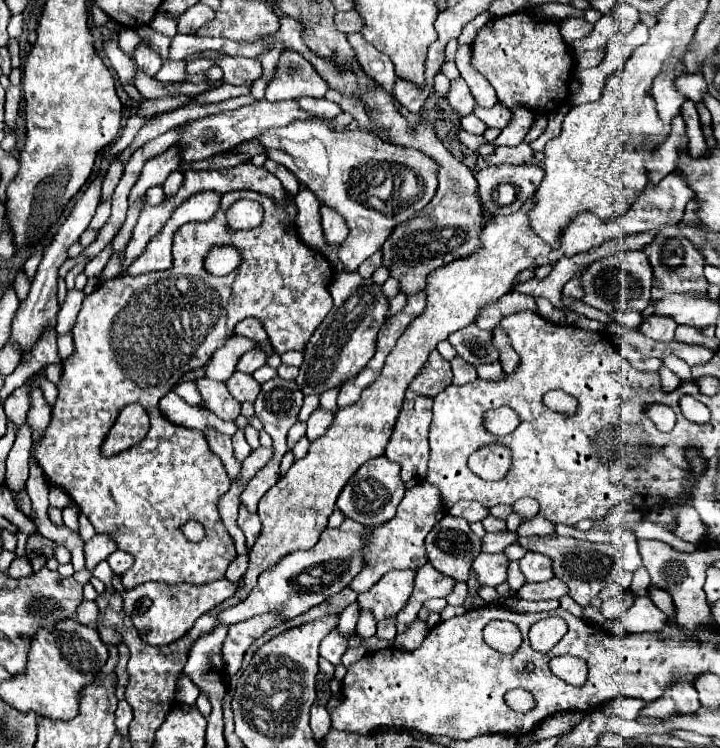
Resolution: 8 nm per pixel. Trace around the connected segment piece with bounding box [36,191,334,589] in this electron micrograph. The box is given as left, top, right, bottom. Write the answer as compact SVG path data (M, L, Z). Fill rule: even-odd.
M226 193L220 199L218 215L214 215L210 221L186 223L174 233L170 269L136 277L124 273L114 281L104 281L94 293L86 295L82 303L76 325L72 329L76 351L62 363L64 371L58 381L58 399L54 403L52 421L46 429L46 435L36 445L36 459L48 481L70 493L72 501L80 507L82 515L88 517L96 533L114 537L118 541L118 549L134 557L134 565L122 575L126 589L134 589L146 581L166 581L170 585L212 583L224 577L228 565L236 557L234 541L224 529L216 507L218 497L230 487L230 477L220 457L210 451L204 433L170 422L158 409L158 401L180 381L184 373L204 367L212 353L234 333L236 323L246 317L256 317L264 323L268 341L276 353L282 355L290 349L302 351L306 347L306 341L312 337L314 329L332 309L328 287L332 283L334 269L322 253L316 255L314 249L300 241L296 229L284 229L282 219L290 219L294 223L294 217L296 205L292 197L288 197L286 205L280 207L260 193ZM238 199L252 199L262 205L262 225L248 231L232 231L226 227L224 213ZM214 245L238 247L244 263L234 269L234 273L224 277L206 273L204 259ZM128 403L140 403L148 411L150 433L140 443L112 457L104 457L100 447L116 423L120 409ZM188 521L198 521L204 527L206 535L202 541L192 543L184 537L182 525Z

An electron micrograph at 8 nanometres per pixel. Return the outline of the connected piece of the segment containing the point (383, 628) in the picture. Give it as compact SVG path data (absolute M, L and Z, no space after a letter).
M396 615L394 617L388 617L384 621L378 621L378 631L376 635L380 639L386 639L386 641L392 641L396 637Z

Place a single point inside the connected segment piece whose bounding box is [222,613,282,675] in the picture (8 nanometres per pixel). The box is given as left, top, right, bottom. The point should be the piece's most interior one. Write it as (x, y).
(240, 637)

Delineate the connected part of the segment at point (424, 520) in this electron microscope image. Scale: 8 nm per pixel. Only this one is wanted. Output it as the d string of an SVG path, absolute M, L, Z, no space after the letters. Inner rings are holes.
M420 483L416 487L412 487L410 491L406 491L402 503L398 505L398 513L392 521L374 527L372 535L368 537L368 547L366 547L366 563L362 573L358 573L358 577L354 577L354 581L350 583L350 589L354 589L356 593L368 591L376 581L380 581L384 577L384 573L392 571L392 569L420 569L422 567L422 553L426 553L424 547L424 539L430 533L430 529L446 515L448 511L442 505L442 497L438 495L438 487L430 485L430 483Z

